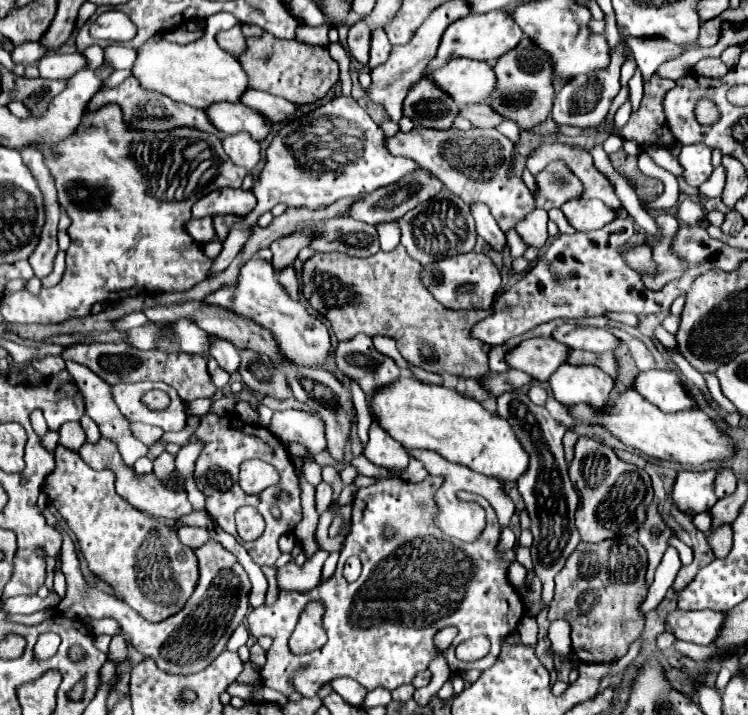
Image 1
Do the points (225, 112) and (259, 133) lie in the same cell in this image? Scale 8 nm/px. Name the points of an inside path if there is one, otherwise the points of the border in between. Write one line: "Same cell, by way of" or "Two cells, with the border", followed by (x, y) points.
Same cell, by way of (241, 115)

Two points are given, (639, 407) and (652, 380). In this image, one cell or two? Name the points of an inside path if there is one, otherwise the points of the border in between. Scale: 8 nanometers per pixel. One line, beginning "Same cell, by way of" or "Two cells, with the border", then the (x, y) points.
Two cells, with the border (631, 388), (634, 388), (641, 396), (644, 396), (644, 399), (652, 402), (652, 405), (659, 407), (662, 411), (678, 412), (698, 409)

